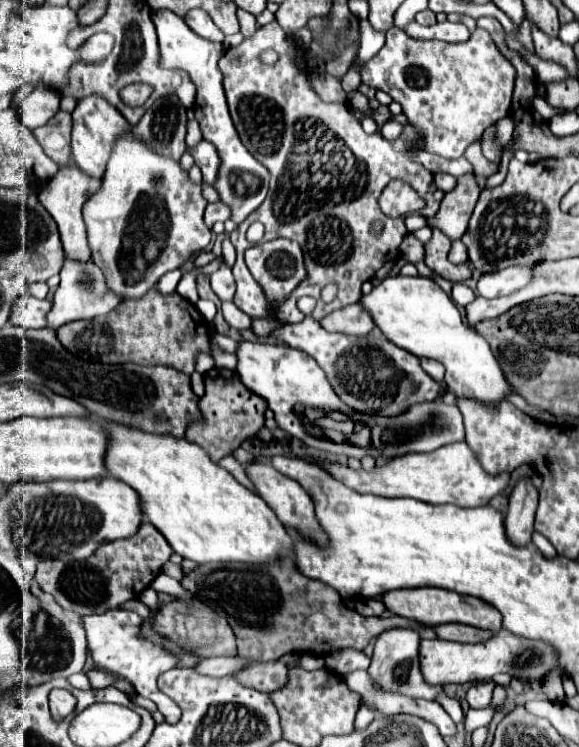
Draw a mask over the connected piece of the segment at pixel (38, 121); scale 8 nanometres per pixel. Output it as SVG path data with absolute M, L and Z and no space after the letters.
M36 87L20 105L20 121L30 129L46 125L58 113L58 105L60 93L56 89Z

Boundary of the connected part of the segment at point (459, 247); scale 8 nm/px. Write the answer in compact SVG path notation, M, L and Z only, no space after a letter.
M454 241L452 249L450 249L450 261L452 263L464 263L468 261L468 253L466 253L466 245L462 241Z

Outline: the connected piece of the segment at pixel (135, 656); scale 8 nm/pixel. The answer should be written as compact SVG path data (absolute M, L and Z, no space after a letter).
M110 609L102 615L88 615L82 617L82 625L86 631L86 639L90 645L90 653L92 659L96 663L96 667L122 675L124 679L128 679L136 693L152 699L160 713L166 717L166 723L178 723L180 721L180 709L174 707L172 699L166 697L158 687L156 687L156 679L160 673L176 667L176 657L170 655L168 651L164 651L162 647L156 647L152 643L148 643L146 639L140 637L140 625L142 625L142 617L138 617L134 611L126 611L126 609Z

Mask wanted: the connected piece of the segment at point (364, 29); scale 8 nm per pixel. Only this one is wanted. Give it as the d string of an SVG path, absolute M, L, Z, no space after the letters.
M368 21L360 23L360 33L362 33L362 45L360 45L358 59L356 59L358 65L366 63L370 57L378 53L378 49L384 45L384 35L386 35L382 31L376 31Z

